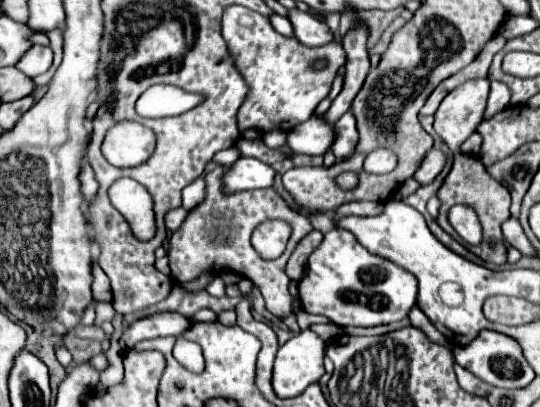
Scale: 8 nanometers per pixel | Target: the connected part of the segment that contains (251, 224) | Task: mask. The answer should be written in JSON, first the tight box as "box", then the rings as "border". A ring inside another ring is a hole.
{"box":[167,166,313,318],"border":[[[217,166],[205,176],[205,182],[207,182],[205,200],[197,208],[193,208],[185,218],[183,226],[171,234],[169,254],[167,254],[169,266],[171,266],[171,278],[179,282],[191,282],[205,272],[213,274],[213,272],[221,273],[224,269],[230,270],[233,274],[249,278],[261,290],[267,310],[279,318],[285,318],[293,312],[293,298],[287,290],[289,278],[285,274],[285,264],[293,254],[295,246],[299,244],[299,240],[307,236],[313,230],[313,226],[309,218],[291,210],[287,202],[273,188],[243,190],[233,194],[223,192],[221,178],[225,172],[227,172],[227,166]],[[273,218],[289,222],[293,228],[293,234],[289,238],[287,250],[277,260],[263,260],[251,246],[251,234],[261,222],[273,220]]]}

